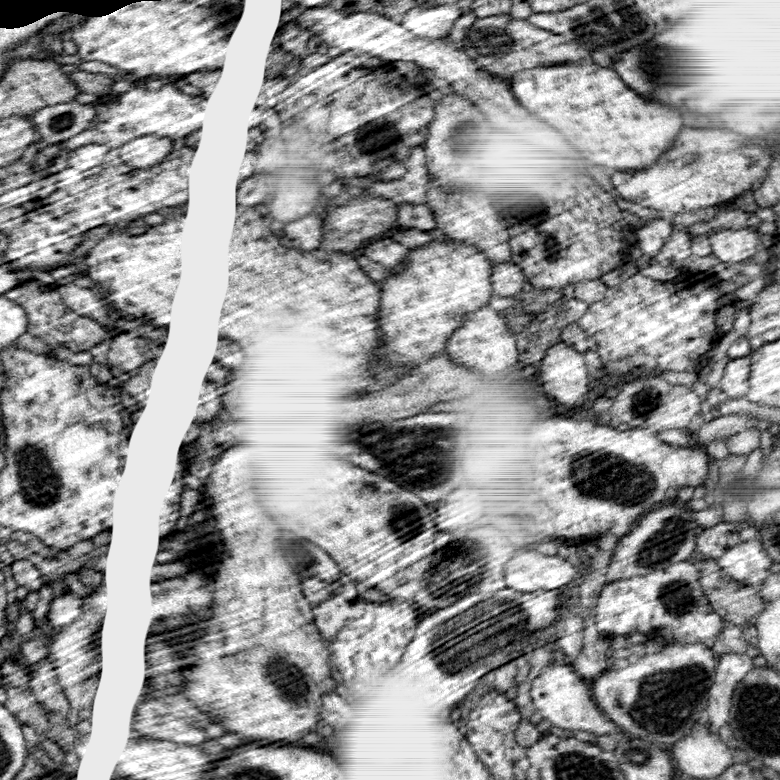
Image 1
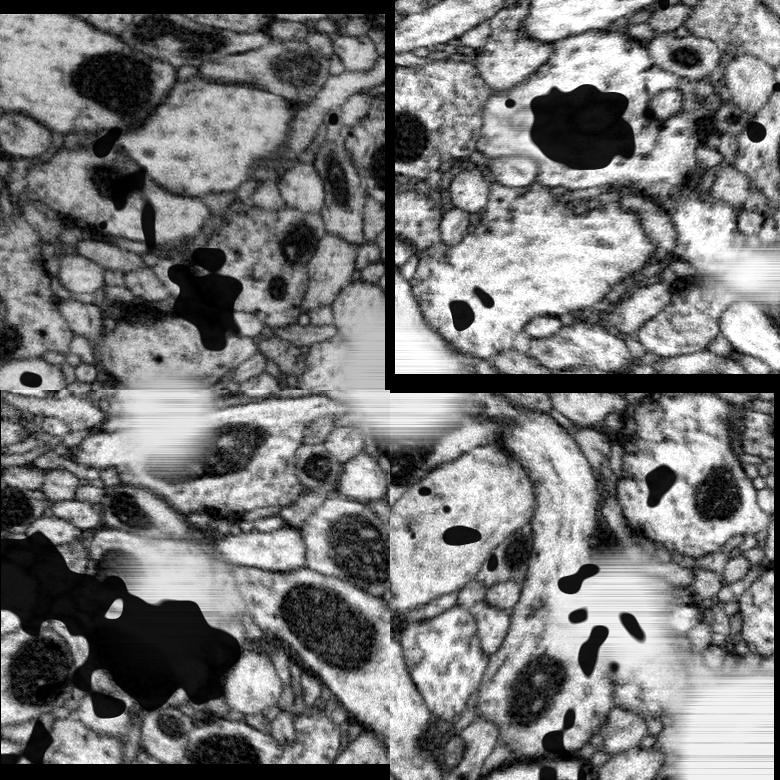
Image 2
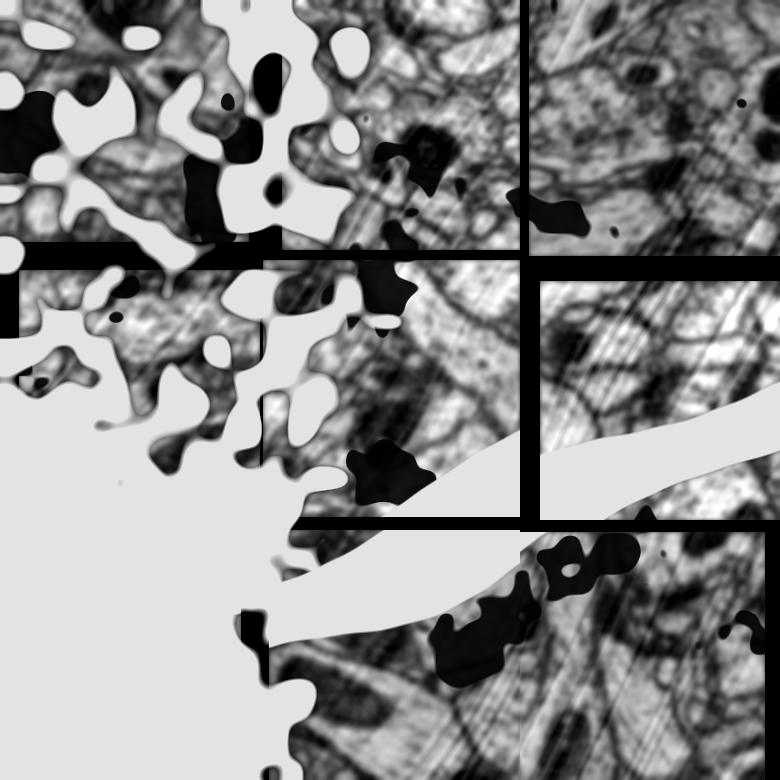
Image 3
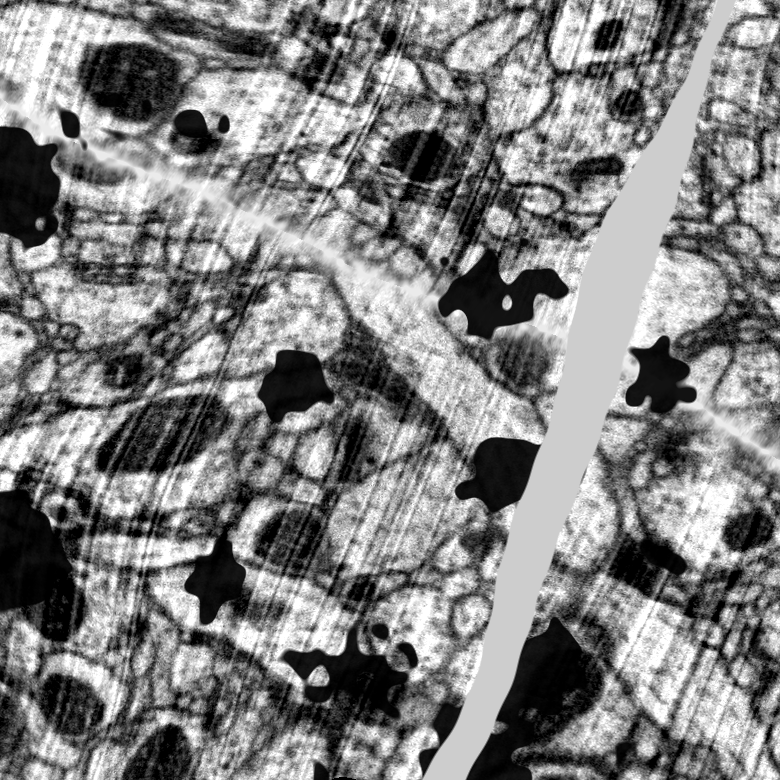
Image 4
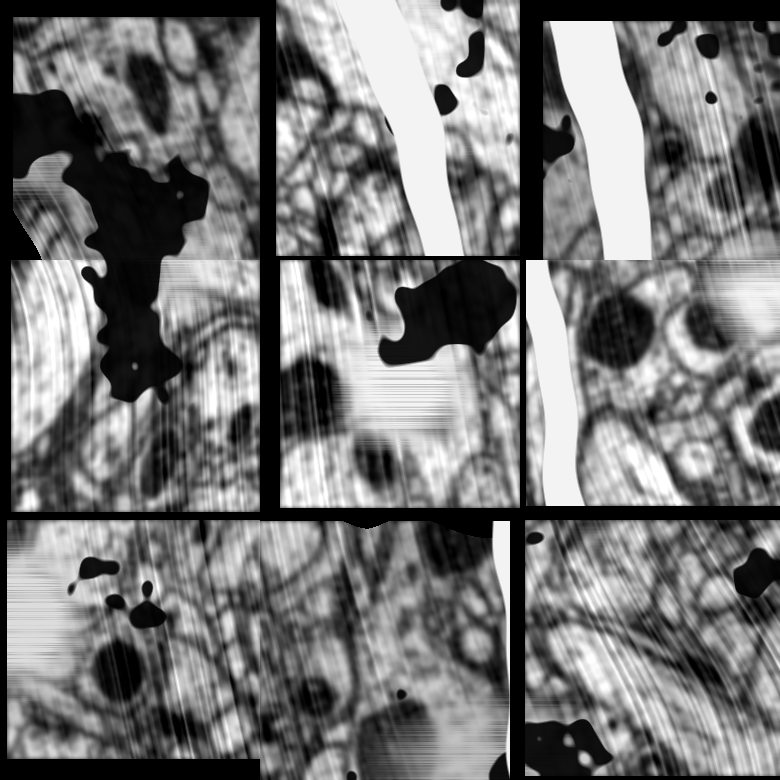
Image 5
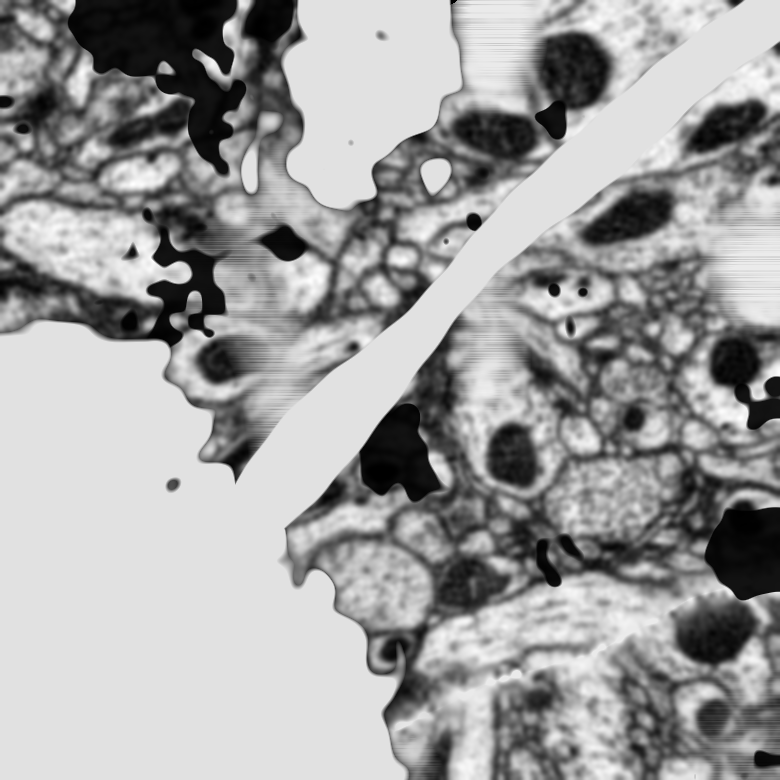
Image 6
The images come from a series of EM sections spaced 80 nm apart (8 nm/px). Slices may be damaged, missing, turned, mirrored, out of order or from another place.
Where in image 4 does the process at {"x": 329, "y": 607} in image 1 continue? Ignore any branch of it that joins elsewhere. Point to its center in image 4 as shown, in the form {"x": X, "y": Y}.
{"x": 469, "y": 614}

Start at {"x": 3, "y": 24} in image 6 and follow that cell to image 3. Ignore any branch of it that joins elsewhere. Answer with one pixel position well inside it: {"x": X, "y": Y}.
{"x": 737, "y": 42}

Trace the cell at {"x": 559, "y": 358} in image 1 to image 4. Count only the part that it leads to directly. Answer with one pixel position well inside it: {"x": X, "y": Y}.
{"x": 202, "y": 357}

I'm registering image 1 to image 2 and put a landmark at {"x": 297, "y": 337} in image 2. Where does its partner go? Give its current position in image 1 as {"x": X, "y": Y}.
{"x": 534, "y": 308}

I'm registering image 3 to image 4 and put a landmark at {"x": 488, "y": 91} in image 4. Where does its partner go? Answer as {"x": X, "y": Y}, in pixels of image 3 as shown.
{"x": 491, "y": 94}

